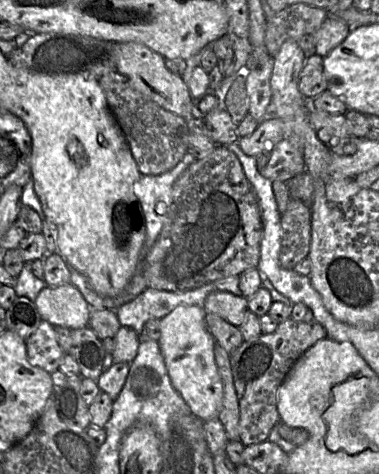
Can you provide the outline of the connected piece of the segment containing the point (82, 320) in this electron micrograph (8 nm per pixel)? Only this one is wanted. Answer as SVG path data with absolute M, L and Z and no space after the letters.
M72 284L47 285L39 292L34 302L42 320L53 326L75 330L89 325L92 309Z

